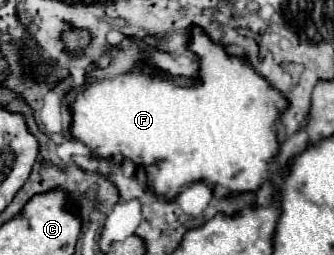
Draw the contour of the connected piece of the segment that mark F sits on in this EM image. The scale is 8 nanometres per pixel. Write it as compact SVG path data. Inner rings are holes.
M199 28L193 30L193 42L189 48L201 60L199 84L195 88L181 88L159 72L147 76L137 66L137 62L143 62L147 54L135 46L135 40L125 40L111 64L103 70L95 68L89 74L85 90L75 96L71 104L71 132L77 142L83 142L103 158L123 156L135 160L137 166L143 166L155 192L169 200L195 180L205 180L213 186L227 186L231 192L257 190L275 168L275 164L271 166L271 156L279 150L277 116L281 108L285 108L285 100L267 84L265 78L255 74L243 60L227 56L219 46L203 36Z

